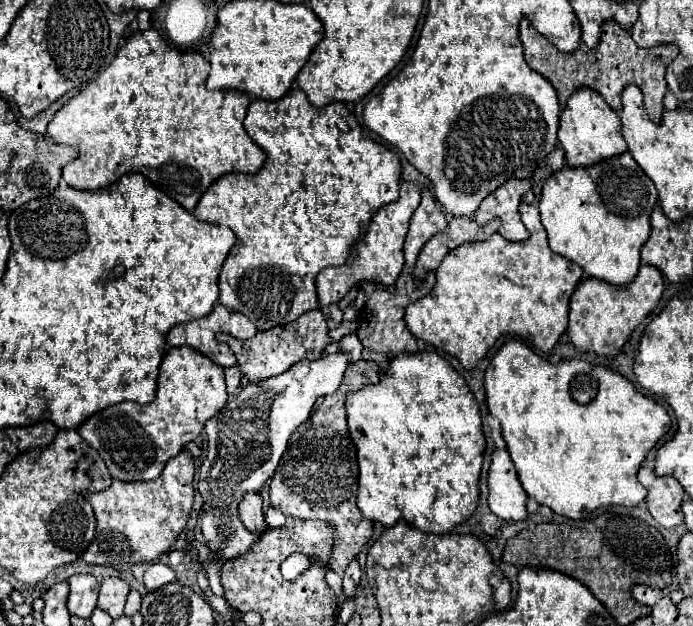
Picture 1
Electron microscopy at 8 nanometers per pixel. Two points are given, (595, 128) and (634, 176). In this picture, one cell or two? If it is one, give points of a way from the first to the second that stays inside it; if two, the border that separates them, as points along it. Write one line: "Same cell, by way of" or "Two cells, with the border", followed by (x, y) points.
Two cells, with the border (566, 167), (588, 168), (589, 166), (602, 162), (603, 160), (614, 158), (615, 156), (624, 154), (626, 151), (628, 151)

